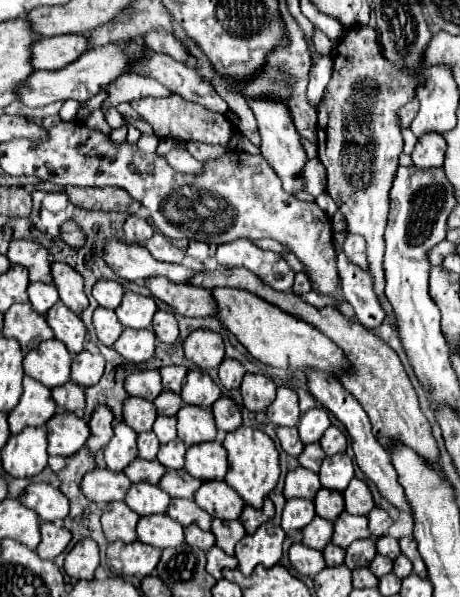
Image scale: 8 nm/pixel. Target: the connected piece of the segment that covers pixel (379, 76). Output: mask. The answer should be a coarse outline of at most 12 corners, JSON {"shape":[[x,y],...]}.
{"shape":[[370,26],[334,48],[318,158],[384,294],[388,192],[416,78]]}

